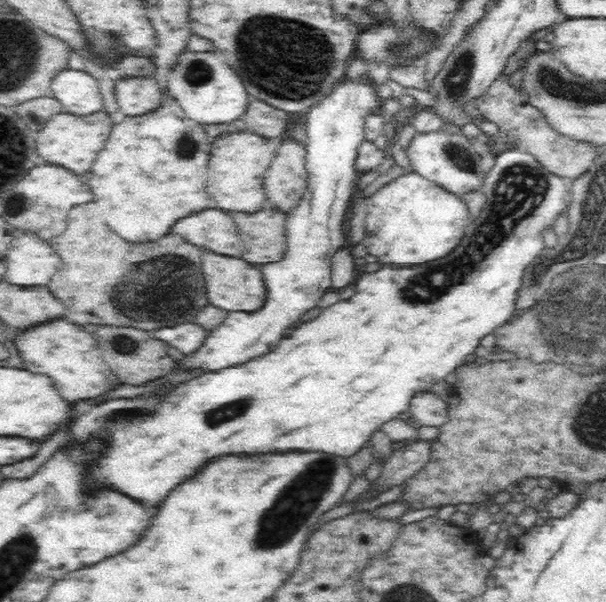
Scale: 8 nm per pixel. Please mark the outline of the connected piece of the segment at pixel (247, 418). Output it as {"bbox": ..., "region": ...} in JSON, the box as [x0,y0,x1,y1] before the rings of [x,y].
{"bbox":[73,148,570,504],"region":[[[520,148],[503,151],[495,155],[494,166],[485,173],[482,179],[482,191],[486,194],[486,203],[479,210],[477,218],[469,223],[461,244],[449,252],[447,256],[437,258],[437,260],[423,262],[417,266],[393,266],[390,262],[380,262],[381,268],[373,274],[365,273],[365,276],[358,274],[355,278],[353,290],[357,290],[355,296],[337,302],[329,308],[325,308],[320,316],[317,316],[311,322],[303,324],[297,328],[291,338],[279,341],[277,348],[263,356],[252,361],[245,366],[235,366],[229,370],[223,370],[219,373],[204,374],[192,378],[178,386],[178,389],[164,402],[157,403],[155,399],[117,399],[115,402],[107,402],[103,406],[97,406],[89,411],[89,414],[81,416],[77,426],[73,428],[73,438],[87,439],[92,435],[103,435],[107,439],[113,437],[112,449],[108,452],[108,457],[102,462],[100,471],[96,476],[100,482],[110,484],[114,488],[130,494],[137,500],[142,500],[145,504],[159,504],[161,500],[169,494],[173,486],[177,486],[183,478],[189,474],[195,474],[195,470],[207,462],[213,456],[219,454],[249,454],[249,452],[275,452],[275,450],[322,450],[331,454],[350,457],[367,443],[369,438],[380,429],[384,422],[395,419],[400,412],[408,410],[410,398],[419,392],[419,390],[430,391],[433,384],[441,379],[447,378],[449,374],[456,374],[461,366],[467,364],[467,356],[474,354],[475,348],[479,346],[481,338],[492,334],[496,329],[512,321],[516,315],[515,310],[519,310],[518,300],[519,292],[523,288],[523,277],[527,268],[539,257],[543,256],[547,250],[544,243],[544,232],[553,228],[555,220],[566,214],[567,191],[570,188],[570,181],[564,177],[557,176],[544,168],[538,160],[529,154],[526,150]]]}

